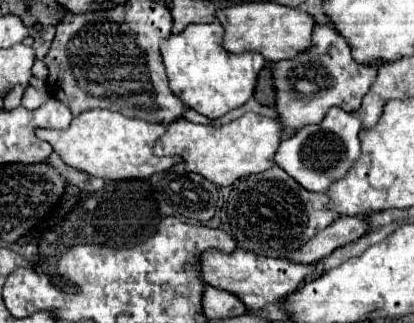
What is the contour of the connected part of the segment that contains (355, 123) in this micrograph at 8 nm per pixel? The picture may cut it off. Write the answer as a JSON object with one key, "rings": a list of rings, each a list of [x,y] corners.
{"rings":[[[331,107],[321,123],[305,125],[299,131],[295,131],[289,139],[285,139],[277,149],[275,163],[289,171],[289,175],[297,179],[297,183],[301,183],[305,189],[327,193],[331,183],[345,177],[345,173],[359,159],[361,155],[359,131],[361,121],[355,115],[341,111],[339,107]]]}

